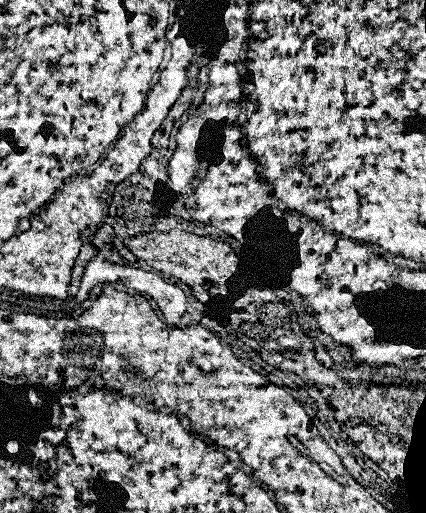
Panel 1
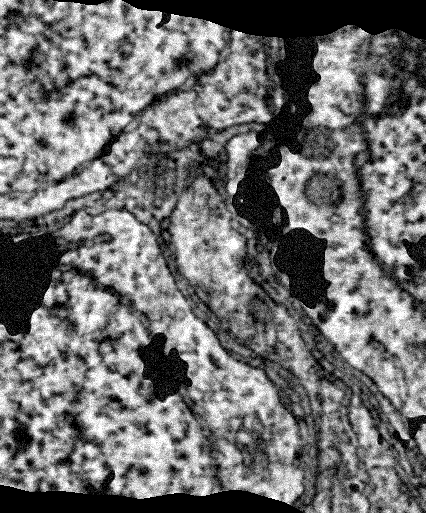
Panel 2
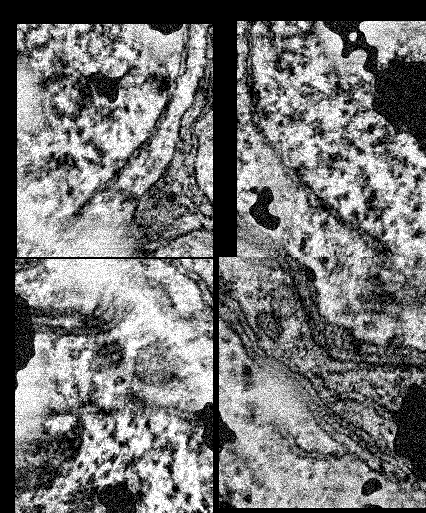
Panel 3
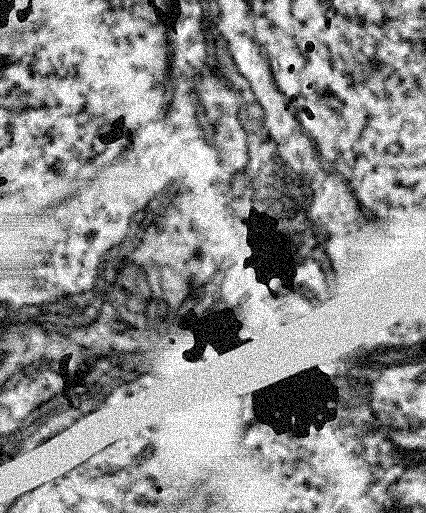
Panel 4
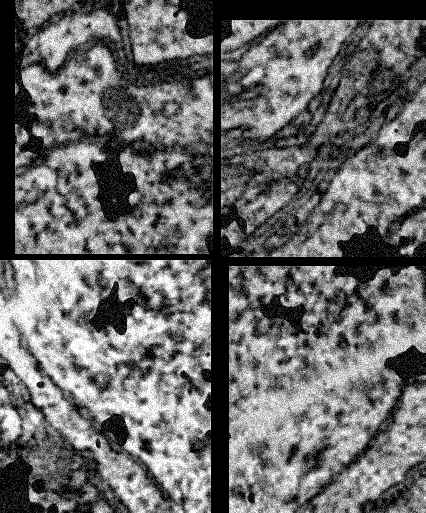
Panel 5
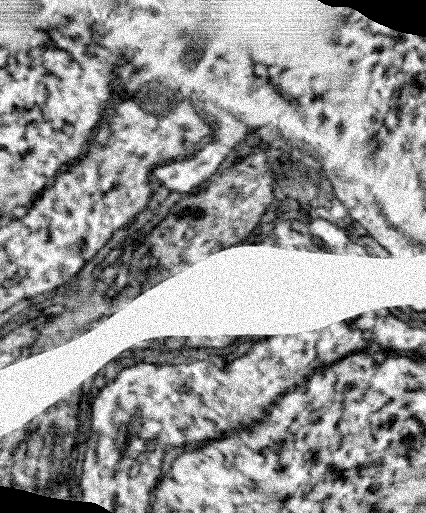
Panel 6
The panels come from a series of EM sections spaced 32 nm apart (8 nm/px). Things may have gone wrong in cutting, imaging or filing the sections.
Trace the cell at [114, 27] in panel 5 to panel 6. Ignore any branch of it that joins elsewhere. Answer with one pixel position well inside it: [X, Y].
[186, 175]

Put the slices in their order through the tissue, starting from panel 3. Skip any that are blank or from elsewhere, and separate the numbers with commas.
3, 2, 4, 1, 6, 5

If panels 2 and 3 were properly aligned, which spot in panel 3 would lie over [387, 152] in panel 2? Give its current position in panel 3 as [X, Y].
[111, 431]

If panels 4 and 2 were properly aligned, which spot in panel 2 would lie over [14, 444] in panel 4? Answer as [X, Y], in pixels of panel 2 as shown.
[405, 453]

